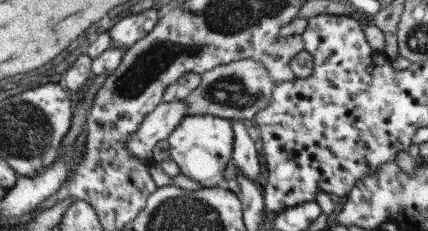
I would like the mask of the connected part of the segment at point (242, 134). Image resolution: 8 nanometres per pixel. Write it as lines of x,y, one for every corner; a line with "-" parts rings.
230,119
232,125
232,150
231,160
253,183
261,185
259,178
260,162
258,162
258,154
256,147
250,140
245,123
241,120

